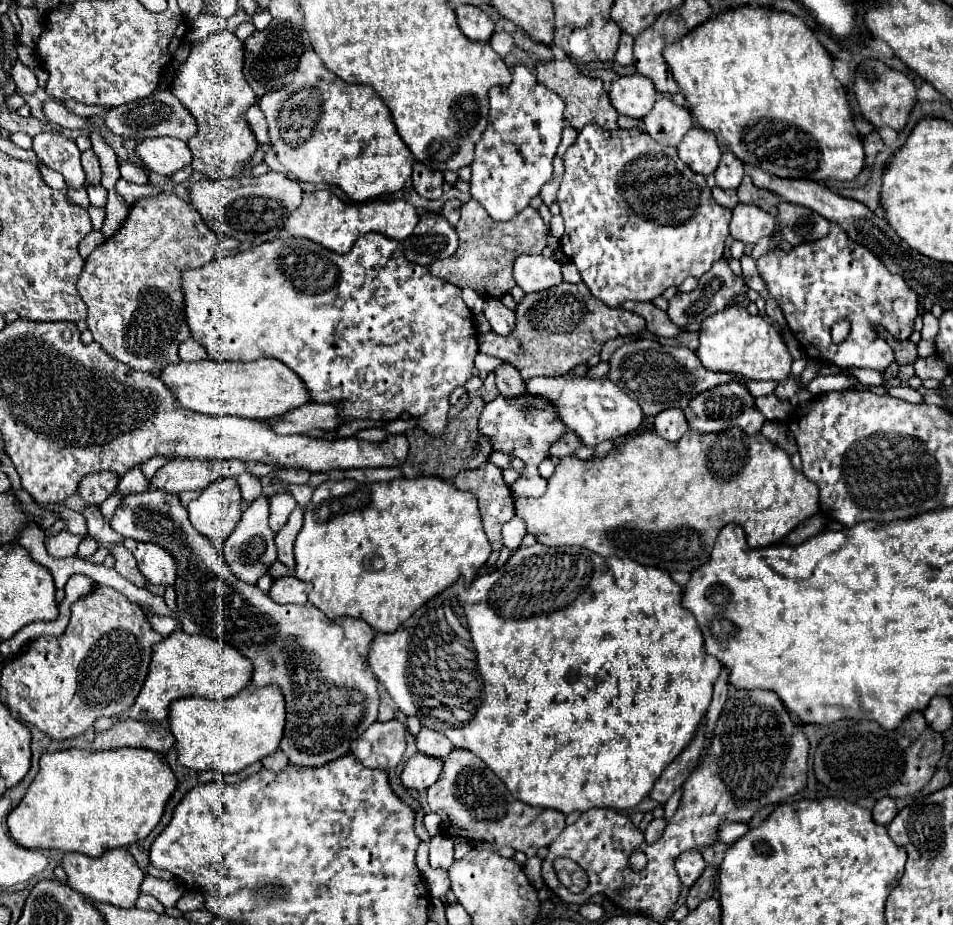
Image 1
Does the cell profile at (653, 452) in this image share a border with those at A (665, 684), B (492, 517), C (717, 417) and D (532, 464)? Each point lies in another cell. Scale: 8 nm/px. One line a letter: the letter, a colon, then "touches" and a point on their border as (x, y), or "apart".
A: touches (604, 556)
B: touches (513, 505)
C: touches (725, 429)
D: touches (530, 496)

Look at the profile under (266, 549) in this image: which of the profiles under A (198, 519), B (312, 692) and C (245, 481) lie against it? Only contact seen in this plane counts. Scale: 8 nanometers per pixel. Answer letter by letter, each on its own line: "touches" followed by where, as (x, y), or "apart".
A: touches (233, 527)
B: touches (233, 572)
C: touches (252, 500)

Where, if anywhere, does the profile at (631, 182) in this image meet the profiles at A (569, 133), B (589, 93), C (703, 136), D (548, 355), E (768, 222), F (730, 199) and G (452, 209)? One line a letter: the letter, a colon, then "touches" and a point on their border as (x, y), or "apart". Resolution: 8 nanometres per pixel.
A: touches (571, 145)
B: touches (599, 126)
C: touches (687, 164)
D: touches (597, 297)
E: touches (729, 222)
F: touches (717, 201)
G: apart

